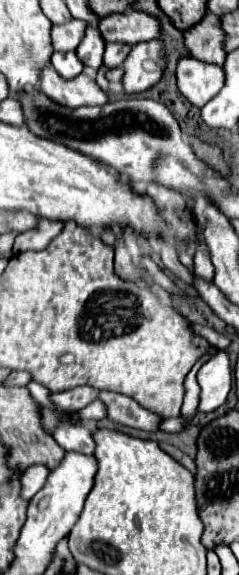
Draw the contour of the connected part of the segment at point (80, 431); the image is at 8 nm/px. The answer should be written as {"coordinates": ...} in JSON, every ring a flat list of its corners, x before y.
{"coordinates":[[63,420,57,426,57,434,53,434,53,438,65,452,81,452,85,456,91,456,95,450,91,430,83,424,67,424,67,420]]}

